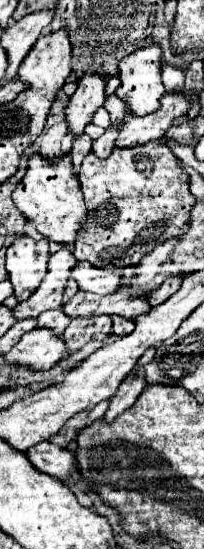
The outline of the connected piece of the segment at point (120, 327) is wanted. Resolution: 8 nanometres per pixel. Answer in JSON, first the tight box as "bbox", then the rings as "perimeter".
{"bbox":[112,318,134,336],"perimeter":[[[112,318],[112,334],[116,336],[126,336],[134,330],[134,322],[132,320],[124,320],[124,318]]]}

